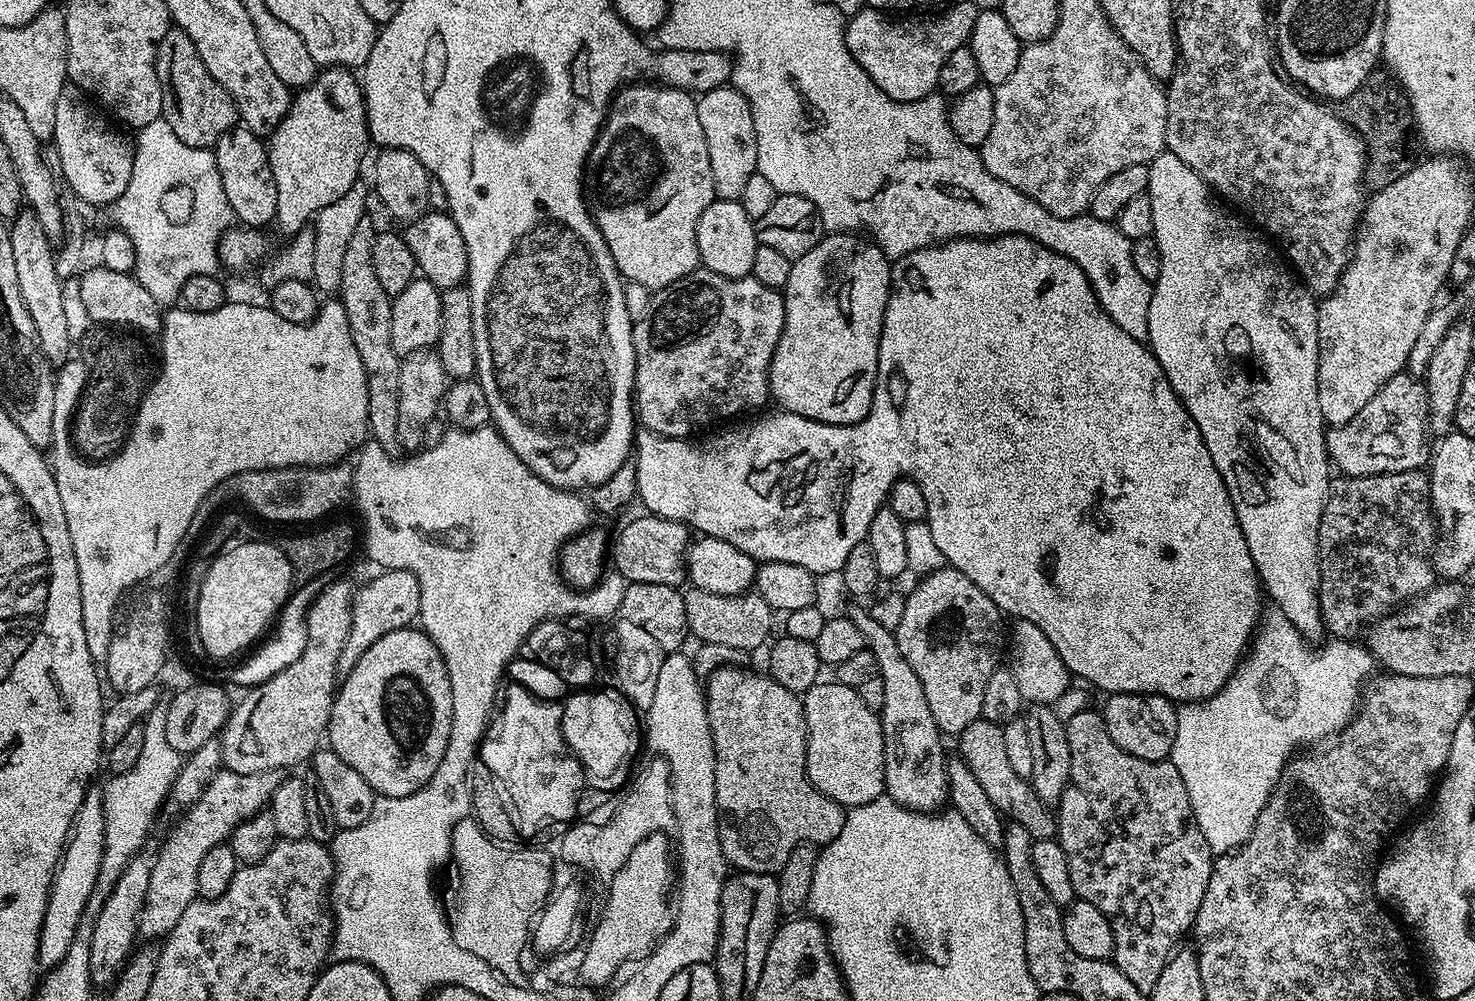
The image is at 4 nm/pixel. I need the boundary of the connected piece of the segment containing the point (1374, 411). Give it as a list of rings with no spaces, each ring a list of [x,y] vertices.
[[[1411,374],[1390,378],[1350,422],[1329,427],[1326,432],[1331,467],[1346,476],[1377,476],[1411,468],[1423,469],[1430,460],[1428,440],[1428,391]]]

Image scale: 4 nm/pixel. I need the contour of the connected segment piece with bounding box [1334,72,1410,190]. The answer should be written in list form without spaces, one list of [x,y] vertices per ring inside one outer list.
[[[1373,72],[1346,99],[1335,105],[1334,111],[1346,124],[1350,124],[1363,139],[1366,149],[1367,164],[1364,170],[1364,184],[1369,189],[1385,188],[1394,182],[1394,178],[1402,178],[1409,170],[1409,161],[1396,160],[1404,152],[1404,143],[1410,132],[1410,117],[1404,112],[1404,100],[1400,100],[1400,92],[1384,80],[1384,76],[1376,76]]]

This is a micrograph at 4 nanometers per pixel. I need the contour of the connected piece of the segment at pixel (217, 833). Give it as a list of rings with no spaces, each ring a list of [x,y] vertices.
[[[221,770],[202,790],[194,803],[187,805],[184,817],[173,826],[164,840],[164,845],[157,850],[152,860],[152,873],[148,897],[144,900],[144,909],[140,911],[138,932],[141,937],[167,937],[178,926],[178,918],[197,899],[198,866],[206,853],[214,846],[225,843],[233,830],[243,820],[265,811],[271,805],[274,790],[278,790],[282,776],[277,770],[266,770],[258,774],[238,774]]]

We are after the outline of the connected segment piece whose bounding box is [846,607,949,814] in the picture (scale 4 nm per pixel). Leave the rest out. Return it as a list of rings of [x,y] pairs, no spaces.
[[[867,607],[864,608],[852,608],[847,609],[846,615],[854,622],[854,626],[858,626],[858,630],[862,630],[862,636],[864,638],[864,643],[866,645],[867,651],[874,654],[876,659],[876,671],[878,675],[882,678],[882,706],[879,710],[879,716],[882,726],[882,738],[885,739],[885,782],[884,791],[887,796],[891,798],[894,802],[898,802],[903,806],[903,808],[909,808],[915,812],[927,812],[929,814],[935,814],[948,804],[948,761],[949,757],[944,756],[944,743],[946,743],[945,737],[942,735],[939,726],[934,722],[934,714],[930,714],[930,705],[926,702],[926,693],[922,690],[922,681],[918,679],[918,674],[914,674],[914,669],[910,667],[910,662],[906,662],[906,657],[903,656],[902,650],[898,650],[898,642],[896,641],[895,632],[886,630],[886,626],[881,626],[881,624],[872,617],[871,611]]]

